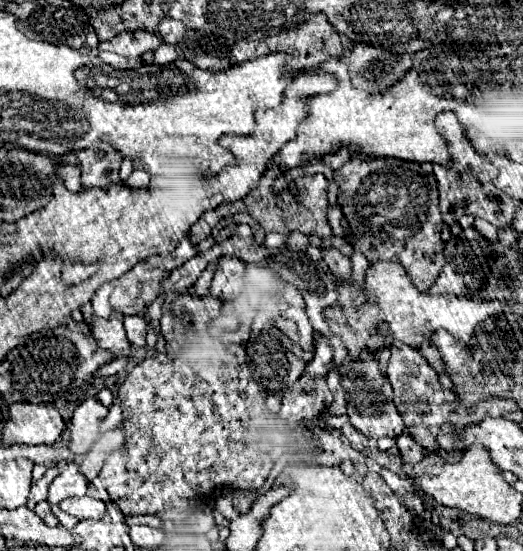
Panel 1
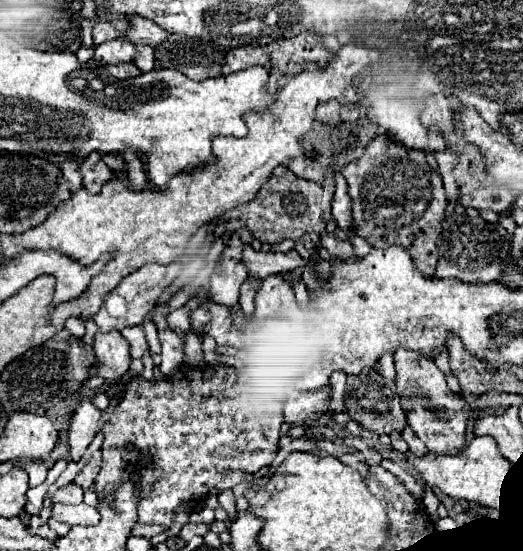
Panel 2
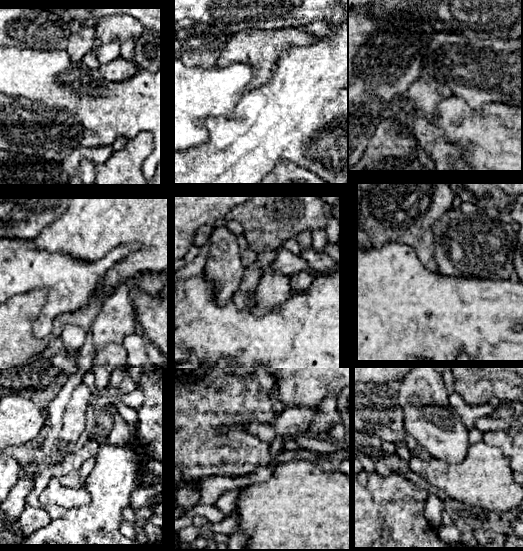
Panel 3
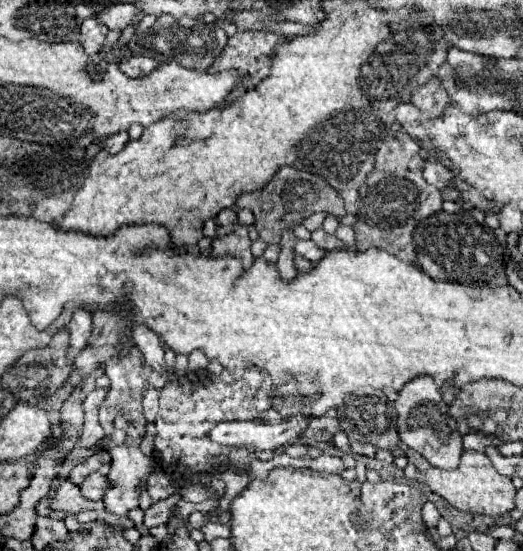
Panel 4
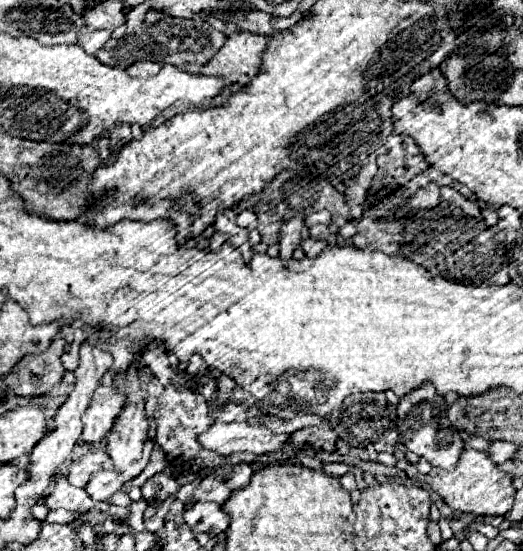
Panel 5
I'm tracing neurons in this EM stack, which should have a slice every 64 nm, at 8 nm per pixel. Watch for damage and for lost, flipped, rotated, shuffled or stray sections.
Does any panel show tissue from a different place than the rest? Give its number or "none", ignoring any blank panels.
none

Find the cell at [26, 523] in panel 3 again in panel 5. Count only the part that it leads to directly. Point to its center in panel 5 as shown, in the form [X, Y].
[56, 540]

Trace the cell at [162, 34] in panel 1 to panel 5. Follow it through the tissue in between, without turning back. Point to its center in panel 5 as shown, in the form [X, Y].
[99, 14]

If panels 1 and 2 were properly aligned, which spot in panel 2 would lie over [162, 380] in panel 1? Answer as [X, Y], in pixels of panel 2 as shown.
[158, 389]

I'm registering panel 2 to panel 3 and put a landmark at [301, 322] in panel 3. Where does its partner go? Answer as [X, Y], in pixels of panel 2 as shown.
[315, 300]

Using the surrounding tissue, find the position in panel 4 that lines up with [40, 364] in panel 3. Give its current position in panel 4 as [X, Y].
[47, 349]

